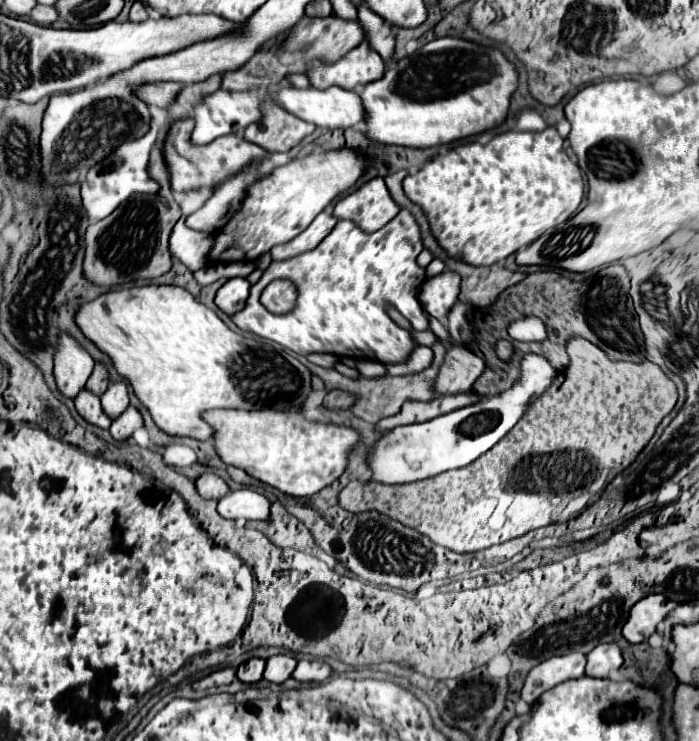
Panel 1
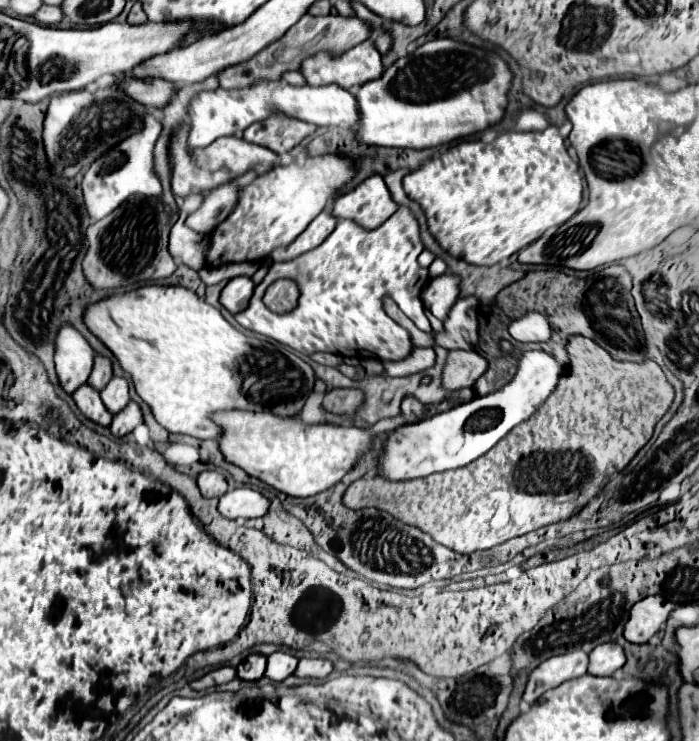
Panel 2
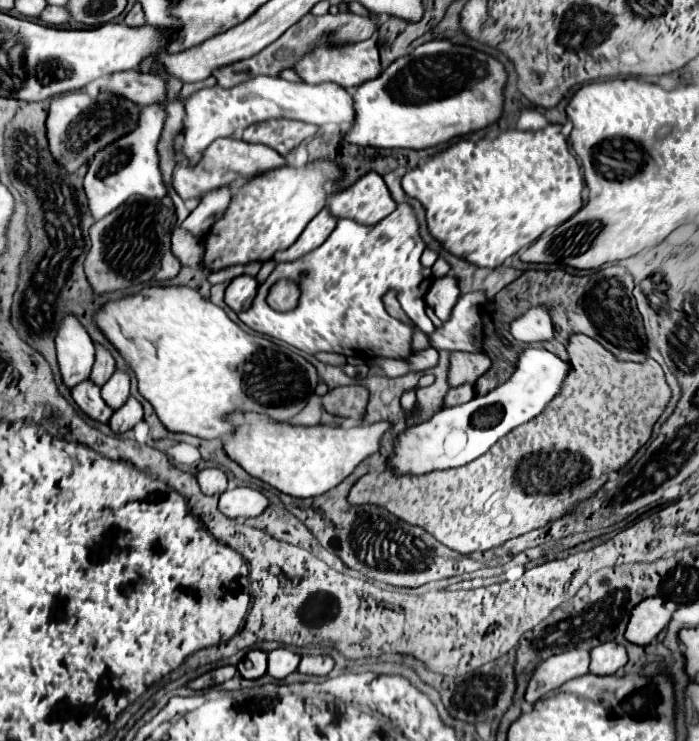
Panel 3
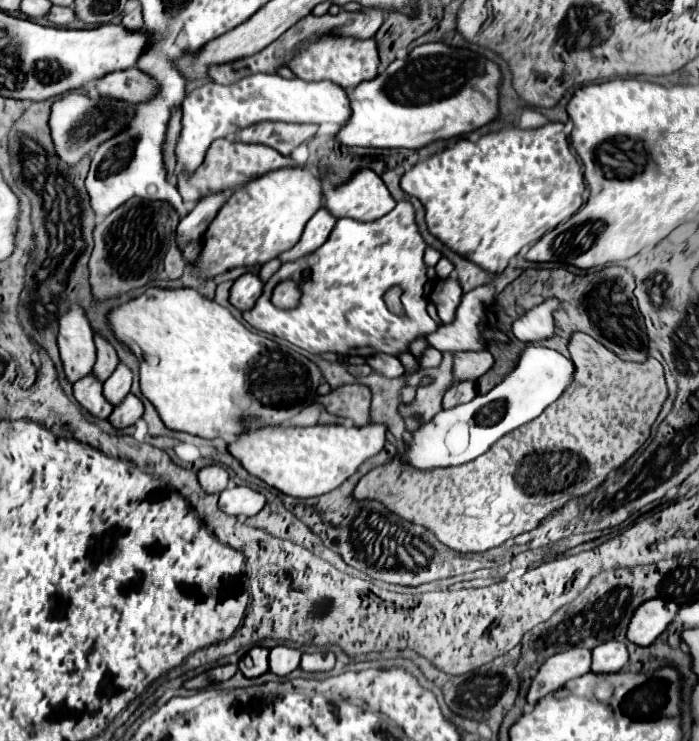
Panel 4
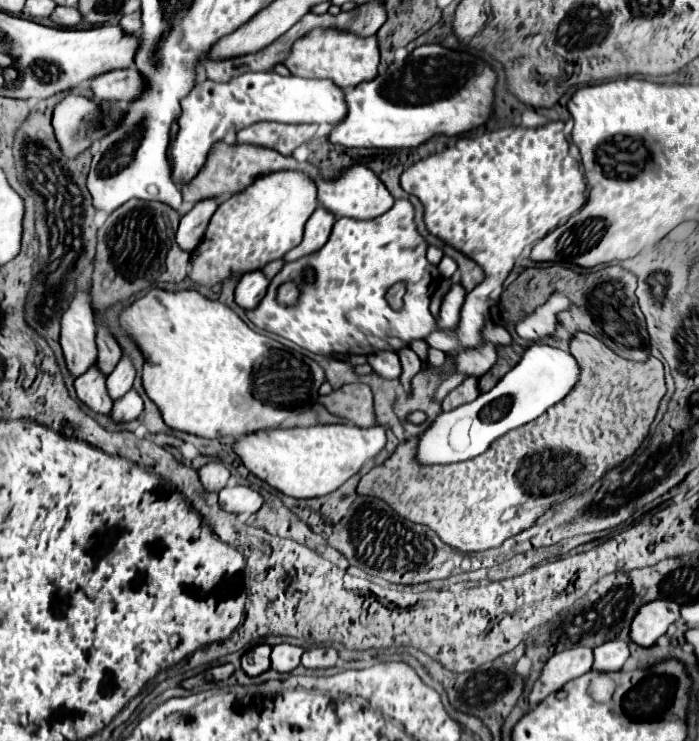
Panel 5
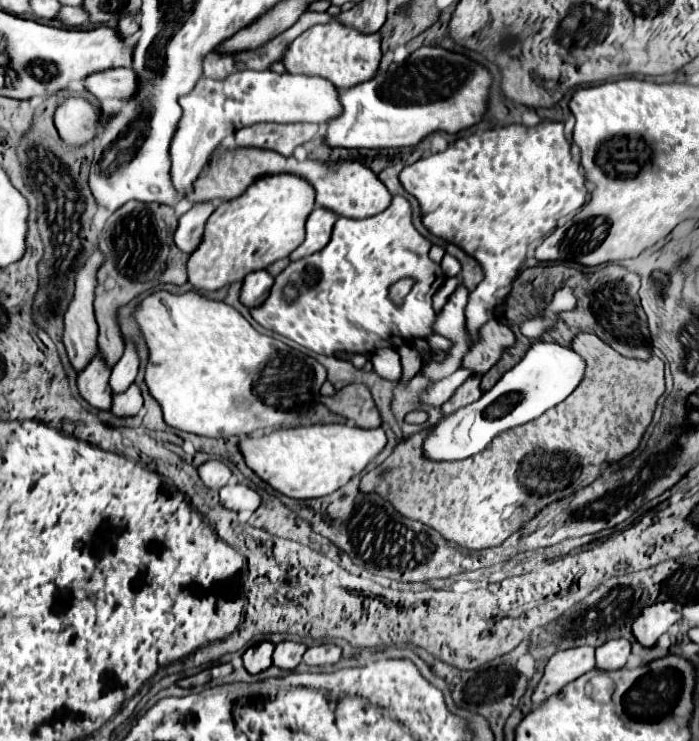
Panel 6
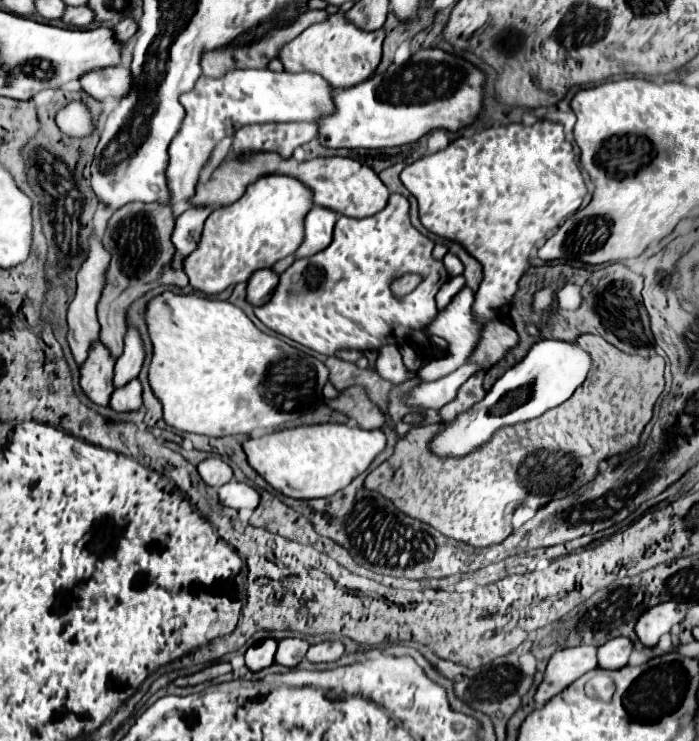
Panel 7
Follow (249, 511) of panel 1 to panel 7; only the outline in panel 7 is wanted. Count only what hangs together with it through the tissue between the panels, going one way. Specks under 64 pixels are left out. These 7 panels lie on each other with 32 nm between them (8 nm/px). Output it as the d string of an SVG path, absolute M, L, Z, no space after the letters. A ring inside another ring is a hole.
M228 482L218 490L218 494L220 494L220 504L234 510L242 508L254 510L260 502L260 494L244 482Z

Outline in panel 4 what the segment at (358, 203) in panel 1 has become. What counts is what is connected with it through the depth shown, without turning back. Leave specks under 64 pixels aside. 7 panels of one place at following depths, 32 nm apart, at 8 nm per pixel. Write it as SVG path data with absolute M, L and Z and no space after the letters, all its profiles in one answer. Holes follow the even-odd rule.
M360 170L350 182L324 190L324 206L336 218L372 222L386 216L396 202L376 172Z

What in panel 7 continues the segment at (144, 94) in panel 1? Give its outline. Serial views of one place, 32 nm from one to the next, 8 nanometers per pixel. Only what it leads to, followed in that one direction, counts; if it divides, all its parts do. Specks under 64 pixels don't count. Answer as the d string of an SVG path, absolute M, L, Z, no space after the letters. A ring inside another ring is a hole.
M102 68L96 72L88 72L80 78L84 92L94 96L96 100L106 98L124 98L128 96L128 88L132 88L132 74L128 68Z

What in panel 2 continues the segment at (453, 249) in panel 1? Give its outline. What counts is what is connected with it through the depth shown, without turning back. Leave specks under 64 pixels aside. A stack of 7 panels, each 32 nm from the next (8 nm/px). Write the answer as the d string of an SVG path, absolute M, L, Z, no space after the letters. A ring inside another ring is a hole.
M548 126L546 130L542 132L504 132L500 134L494 142L490 144L482 144L480 140L461 141L444 152L444 154L438 154L434 156L432 160L424 162L416 172L410 172L404 176L404 192L408 194L408 198L412 198L414 202L418 202L428 218L428 224L430 224L430 230L432 230L432 236L438 240L438 244L450 254L450 256L456 256L464 262L470 262L470 264L476 264L476 266L492 266L492 264L498 264L500 260L504 258L510 258L512 254L516 254L520 248L532 244L536 238L540 238L548 228L552 226L560 226L564 224L566 220L572 218L572 214L576 214L580 210L580 202L582 202L582 174L580 174L580 168L578 164L568 156L566 152L566 146L564 146L564 138L558 134L558 128L556 126Z

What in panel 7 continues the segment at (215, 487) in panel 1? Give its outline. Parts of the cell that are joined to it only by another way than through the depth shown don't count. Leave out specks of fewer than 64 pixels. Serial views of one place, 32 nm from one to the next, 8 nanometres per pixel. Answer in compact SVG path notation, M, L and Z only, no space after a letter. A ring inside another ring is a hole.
M206 458L204 462L198 464L198 474L200 478L212 486L212 488L220 488L224 486L226 482L230 482L232 478L232 468L220 460L220 458Z

